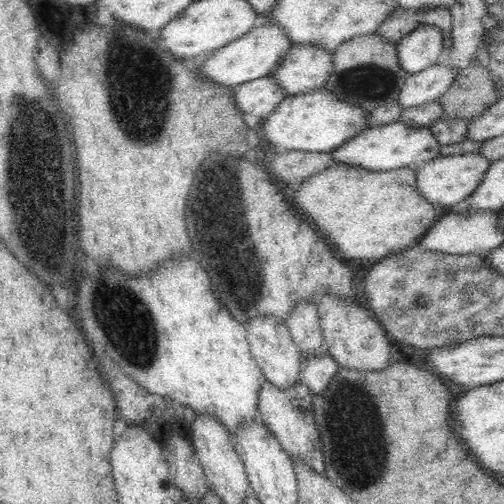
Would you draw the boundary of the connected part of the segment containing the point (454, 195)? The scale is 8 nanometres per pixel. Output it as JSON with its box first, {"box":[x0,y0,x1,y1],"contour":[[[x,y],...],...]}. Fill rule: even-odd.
{"box":[415,152,490,206],"contour":[[[477,152],[456,156],[438,156],[416,167],[415,181],[419,195],[430,204],[454,206],[467,199],[480,184],[490,162]]]}

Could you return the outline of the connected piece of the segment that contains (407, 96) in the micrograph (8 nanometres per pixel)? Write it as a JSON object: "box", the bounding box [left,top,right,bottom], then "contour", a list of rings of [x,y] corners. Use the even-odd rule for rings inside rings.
{"box":[397,62,457,111],"contour":[[[438,62],[426,70],[408,75],[397,96],[400,109],[403,111],[437,101],[448,90],[457,72],[455,68]]]}

